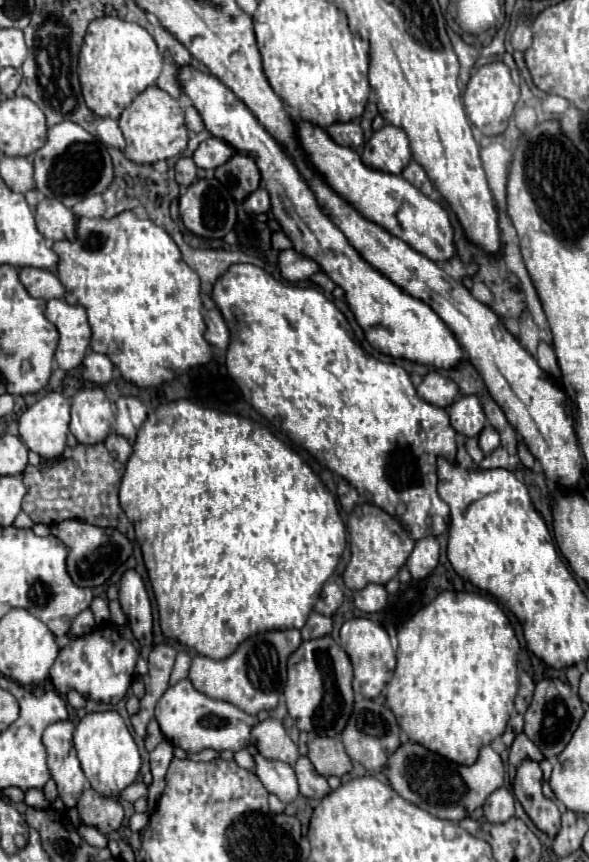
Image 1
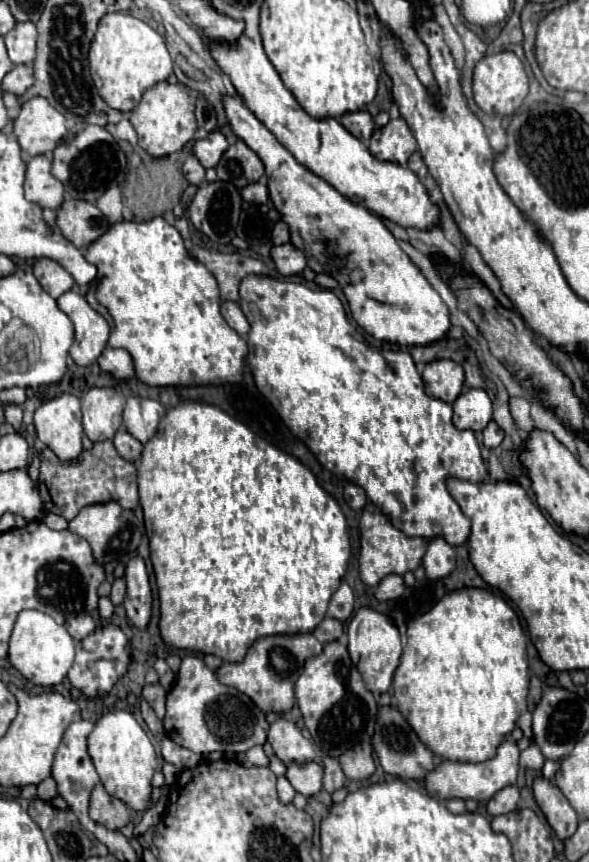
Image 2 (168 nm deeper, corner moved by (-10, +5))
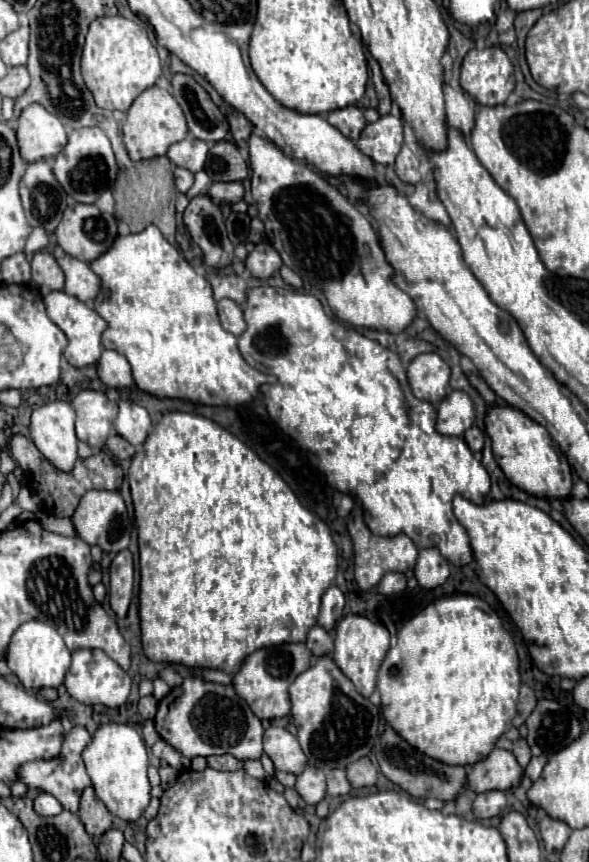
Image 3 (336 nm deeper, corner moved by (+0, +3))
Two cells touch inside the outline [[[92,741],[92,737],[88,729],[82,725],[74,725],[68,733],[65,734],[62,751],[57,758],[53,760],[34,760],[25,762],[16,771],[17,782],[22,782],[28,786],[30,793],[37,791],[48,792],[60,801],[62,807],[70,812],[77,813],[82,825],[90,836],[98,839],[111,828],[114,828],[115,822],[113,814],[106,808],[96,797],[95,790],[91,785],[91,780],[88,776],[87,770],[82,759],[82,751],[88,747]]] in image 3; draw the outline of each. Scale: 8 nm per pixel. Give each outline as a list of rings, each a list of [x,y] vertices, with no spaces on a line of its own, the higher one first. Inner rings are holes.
[[[74,725],[65,734],[62,751],[60,751],[58,757],[50,761],[34,760],[25,762],[16,771],[17,782],[26,784],[30,793],[44,791],[52,794],[52,796],[60,801],[64,809],[77,813],[82,791],[91,786],[91,780],[82,759],[82,751],[88,747],[91,741],[92,737],[86,727]]]
[[[92,785],[82,791],[77,816],[82,821],[86,832],[95,839],[102,837],[106,831],[115,826],[112,824],[112,821],[115,822],[113,814],[109,812],[102,800],[96,797]]]

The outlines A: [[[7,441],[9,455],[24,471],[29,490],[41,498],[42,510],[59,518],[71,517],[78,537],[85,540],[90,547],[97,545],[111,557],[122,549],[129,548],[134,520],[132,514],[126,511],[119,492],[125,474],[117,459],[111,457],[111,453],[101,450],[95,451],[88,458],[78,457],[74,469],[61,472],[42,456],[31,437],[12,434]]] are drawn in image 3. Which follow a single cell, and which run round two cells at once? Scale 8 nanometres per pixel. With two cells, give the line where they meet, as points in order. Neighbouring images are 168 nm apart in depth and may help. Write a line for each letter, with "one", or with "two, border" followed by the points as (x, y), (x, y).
A: two, border (118, 490), (95, 488), (86, 491), (78, 501), (72, 516)

